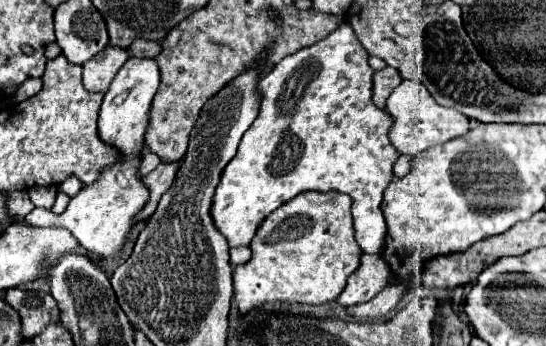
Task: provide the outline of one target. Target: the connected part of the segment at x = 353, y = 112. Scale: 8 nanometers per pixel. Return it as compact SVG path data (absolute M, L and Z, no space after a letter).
M342 22L324 40L282 58L260 80L260 114L246 136L242 136L234 160L230 160L222 172L222 180L216 188L212 204L214 224L226 236L230 246L248 246L260 222L300 192L338 190L352 198L354 236L358 246L366 254L382 252L386 222L380 210L380 202L386 182L390 182L394 176L392 164L398 158L398 150L388 138L394 120L386 110L376 108L372 102L372 74L374 70L368 64L368 52L354 36L350 24Z

